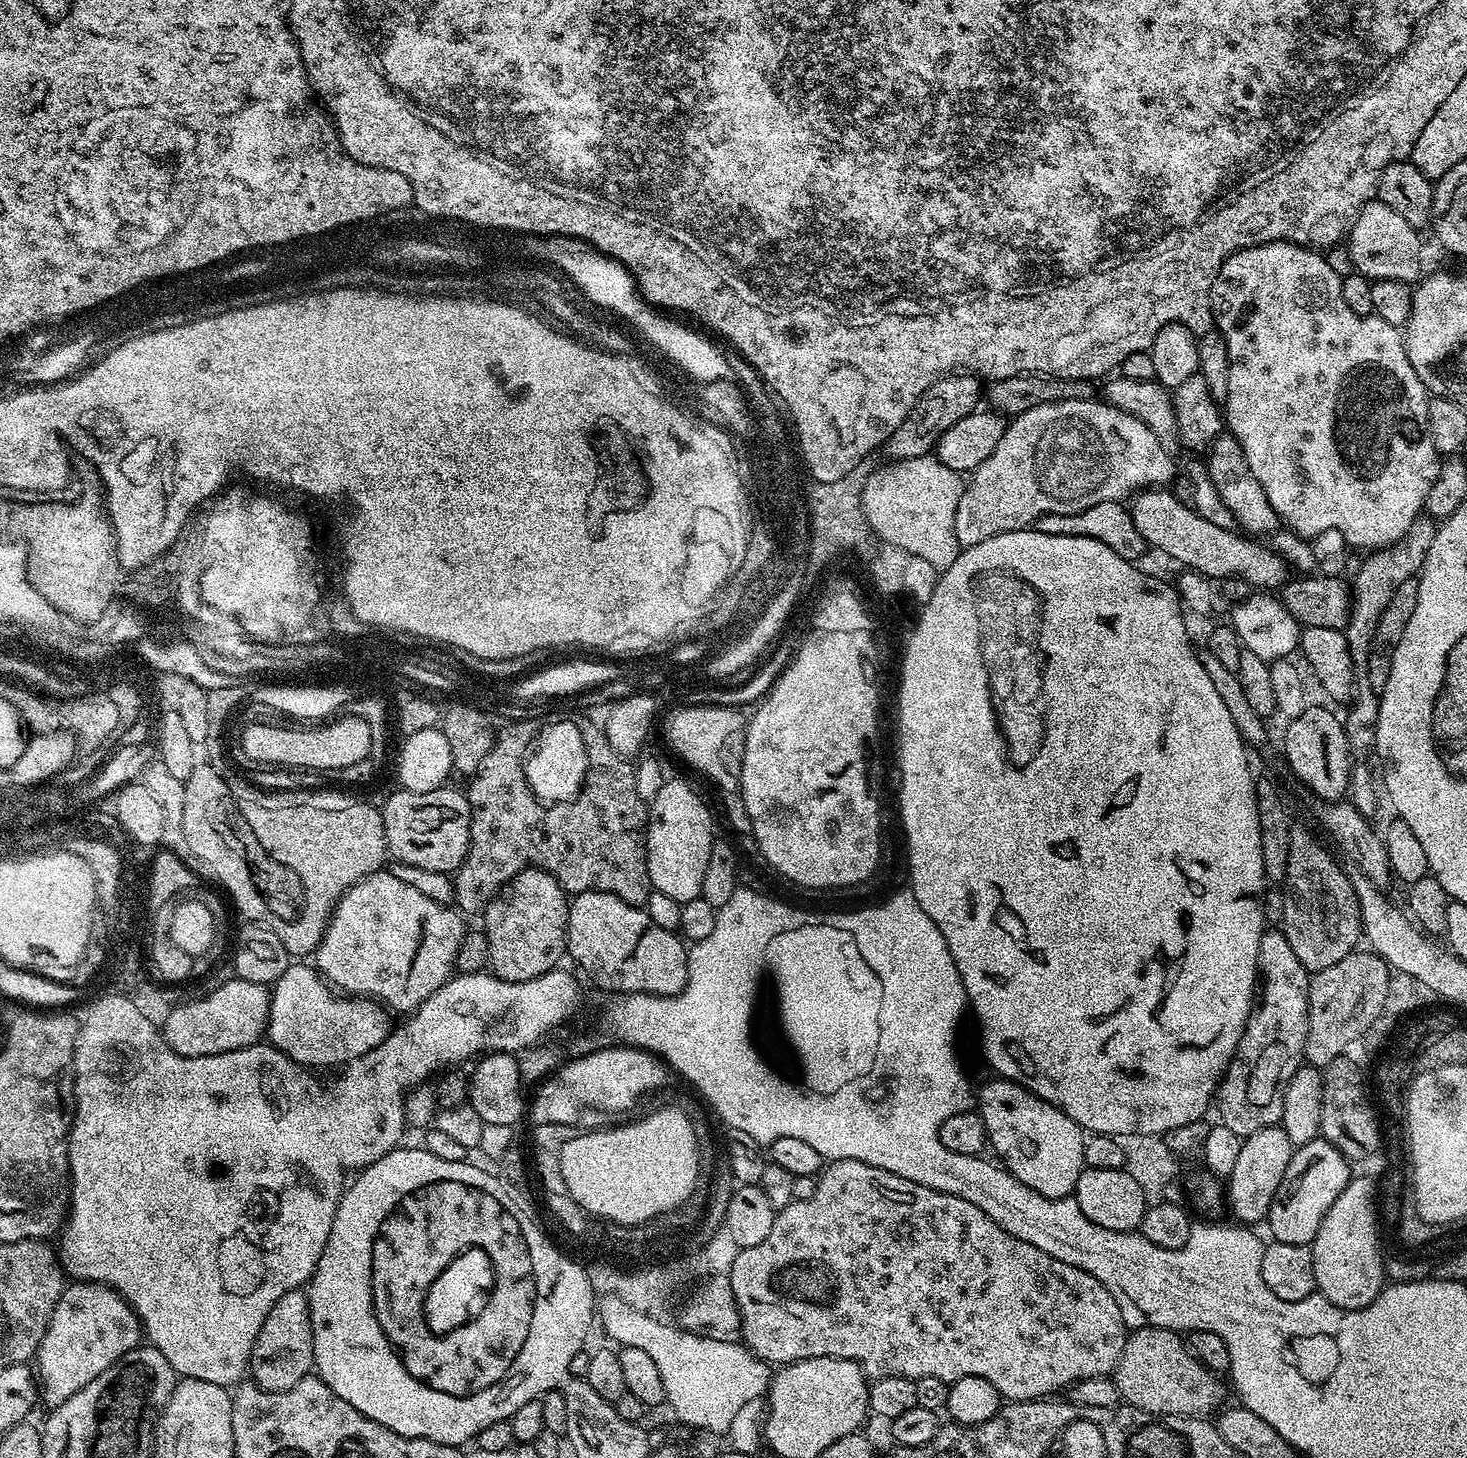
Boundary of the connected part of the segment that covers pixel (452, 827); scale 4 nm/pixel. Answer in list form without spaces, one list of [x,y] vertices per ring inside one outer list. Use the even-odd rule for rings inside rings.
[[[441,786],[429,792],[396,793],[382,804],[388,851],[397,861],[424,870],[455,873],[468,853],[470,806],[467,795],[456,788]]]

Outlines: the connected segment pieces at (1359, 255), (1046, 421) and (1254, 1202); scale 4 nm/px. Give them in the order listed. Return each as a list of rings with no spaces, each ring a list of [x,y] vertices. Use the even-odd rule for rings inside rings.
[[[1375,198],[1362,206],[1354,226],[1348,231],[1346,247],[1352,267],[1359,275],[1373,282],[1377,280],[1402,280],[1416,282],[1421,279],[1420,272],[1421,233],[1406,218],[1401,218],[1390,206]]]
[[[1103,399],[1059,400],[1042,406],[1034,406],[1023,412],[1021,416],[1011,417],[1007,421],[998,446],[994,446],[994,454],[990,454],[990,458],[986,458],[986,462],[979,464],[976,471],[967,477],[964,493],[958,502],[958,514],[954,514],[956,540],[959,542],[961,549],[978,546],[978,542],[986,542],[986,538],[994,538],[998,534],[1017,532],[1023,528],[1031,529],[1036,520],[1046,514],[1078,514],[1082,510],[1090,510],[1090,506],[1098,506],[1098,502],[1110,502],[1111,500],[1124,502],[1143,489],[1171,485],[1178,472],[1178,469],[1172,465],[1172,460],[1174,460],[1173,453],[1164,449],[1162,442],[1158,442],[1154,430],[1150,430],[1150,426],[1146,426],[1146,422],[1118,410]]]
[[[1279,1124],[1254,1130],[1254,1134],[1241,1139],[1234,1170],[1226,1178],[1226,1204],[1232,1207],[1233,1221],[1244,1226],[1267,1221],[1270,1202],[1274,1202],[1274,1194],[1278,1194],[1278,1186],[1282,1186],[1282,1174],[1286,1174],[1286,1166],[1290,1166],[1293,1151],[1290,1137]]]

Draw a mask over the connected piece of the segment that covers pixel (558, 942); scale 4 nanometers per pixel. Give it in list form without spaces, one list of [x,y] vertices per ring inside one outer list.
[[[523,868],[513,880],[503,884],[482,913],[482,930],[488,939],[488,968],[491,975],[506,982],[526,982],[553,971],[559,965],[556,963],[560,955],[563,957],[566,952],[569,903],[564,887],[549,872],[540,868]]]

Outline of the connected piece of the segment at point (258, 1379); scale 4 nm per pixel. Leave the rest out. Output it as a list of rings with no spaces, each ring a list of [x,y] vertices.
[[[297,1290],[282,1294],[282,1298],[274,1302],[270,1314],[266,1314],[266,1322],[262,1322],[262,1330],[258,1330],[258,1338],[254,1338],[250,1361],[251,1383],[267,1392],[290,1390],[290,1386],[298,1386],[302,1378],[310,1375],[315,1362],[308,1293]]]

